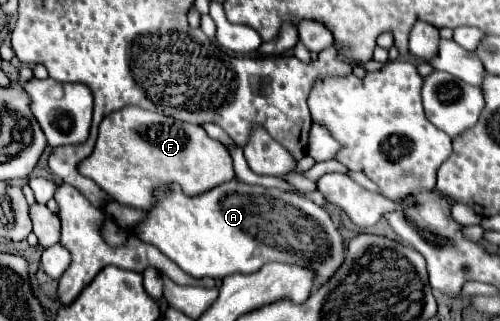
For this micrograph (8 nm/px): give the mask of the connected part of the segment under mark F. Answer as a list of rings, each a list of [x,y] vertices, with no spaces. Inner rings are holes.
[[[125,106],[99,124],[93,156],[79,164],[79,172],[99,184],[115,202],[141,210],[153,204],[151,192],[167,182],[177,182],[185,194],[195,196],[235,178],[227,148],[209,138],[201,126],[153,114],[139,106]]]

